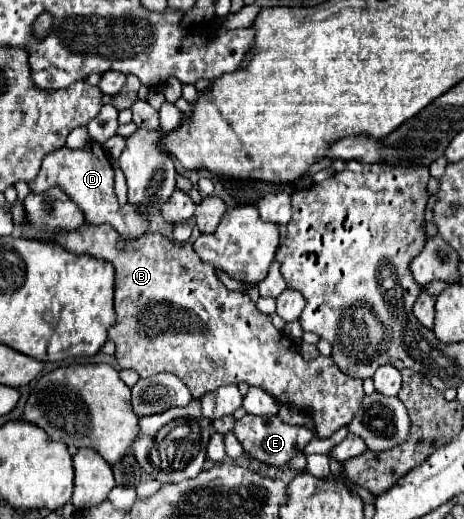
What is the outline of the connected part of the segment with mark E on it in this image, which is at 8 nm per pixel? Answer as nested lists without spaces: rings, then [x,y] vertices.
[[[245,415],[235,423],[233,435],[239,439],[243,445],[245,455],[271,465],[271,467],[283,467],[287,465],[295,455],[303,451],[303,447],[313,439],[313,431],[301,425],[289,425],[281,421],[277,415],[267,415],[267,417],[255,417],[255,415]]]

